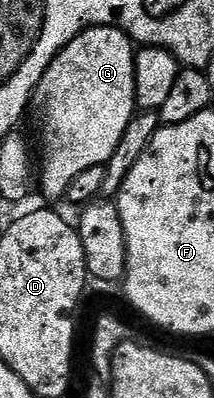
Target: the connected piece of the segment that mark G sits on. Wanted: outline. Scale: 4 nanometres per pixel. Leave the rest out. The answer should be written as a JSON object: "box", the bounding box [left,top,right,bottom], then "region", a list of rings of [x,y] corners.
{"box":[34,26,137,198],"region":[[[92,26],[83,30],[77,38],[70,40],[54,56],[46,68],[42,80],[36,85],[34,110],[40,117],[40,146],[44,155],[38,158],[38,190],[48,198],[61,198],[67,195],[70,180],[86,172],[86,168],[104,166],[114,156],[126,124],[130,124],[133,114],[137,113],[136,93],[134,92],[134,60],[136,50],[128,35],[117,26]]]}

